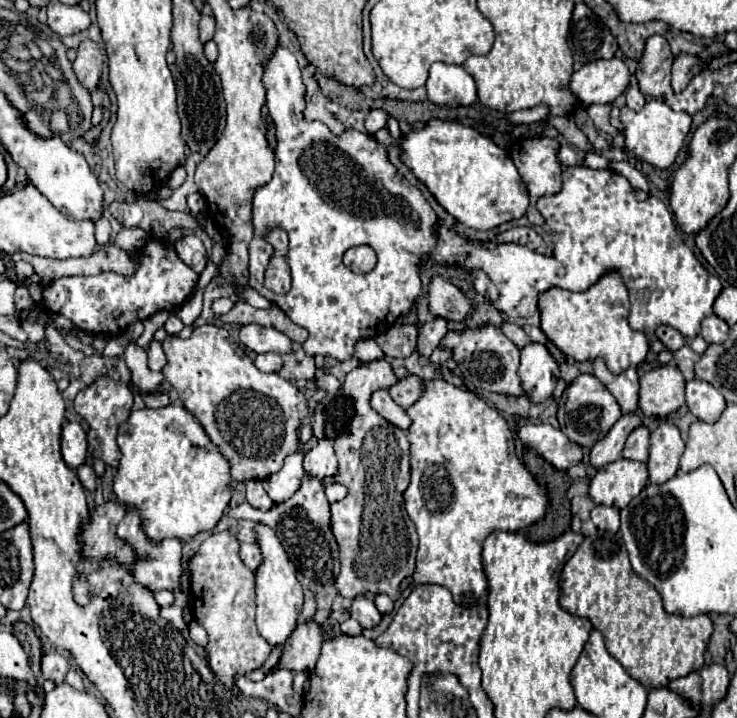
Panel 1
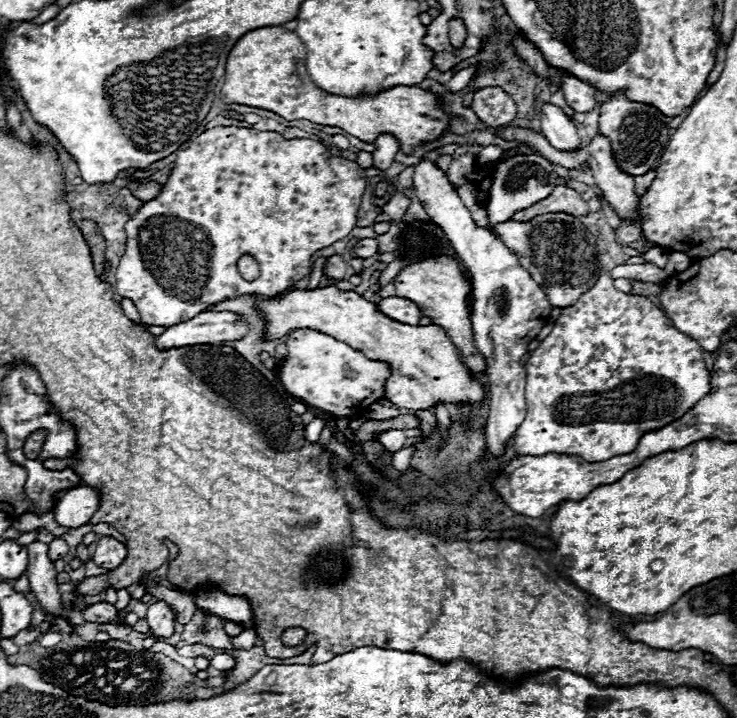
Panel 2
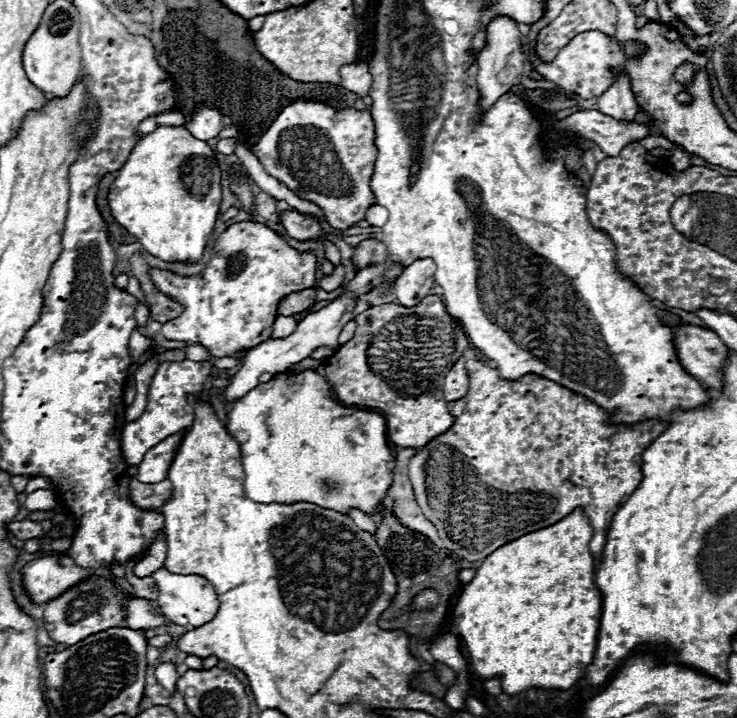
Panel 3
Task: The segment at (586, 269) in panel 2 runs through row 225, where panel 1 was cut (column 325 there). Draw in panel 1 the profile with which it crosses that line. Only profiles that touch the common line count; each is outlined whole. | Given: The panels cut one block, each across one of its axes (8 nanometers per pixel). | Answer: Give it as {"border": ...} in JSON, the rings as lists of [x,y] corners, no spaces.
{"border":[[[304,474],[300,488],[296,490],[296,494],[292,498],[288,498],[286,502],[278,504],[278,508],[272,508],[268,512],[260,512],[254,510],[248,502],[230,508],[228,516],[230,518],[242,518],[242,520],[252,520],[258,524],[266,524],[270,526],[280,544],[284,546],[284,550],[288,552],[290,560],[294,562],[294,566],[308,578],[314,578],[320,584],[326,582],[334,582],[336,572],[340,570],[338,564],[338,552],[336,552],[336,540],[328,528],[328,512],[330,512],[330,504],[324,496],[324,486],[320,484],[320,480],[312,474]]]}

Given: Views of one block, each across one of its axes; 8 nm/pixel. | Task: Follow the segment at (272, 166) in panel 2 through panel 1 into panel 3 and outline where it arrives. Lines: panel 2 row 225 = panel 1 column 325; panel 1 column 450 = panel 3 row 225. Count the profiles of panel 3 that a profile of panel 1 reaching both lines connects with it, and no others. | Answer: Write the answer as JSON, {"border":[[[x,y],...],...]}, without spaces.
{"border":[[[238,222],[218,236],[214,244],[214,256],[200,276],[182,278],[158,268],[150,268],[148,274],[162,294],[172,296],[180,304],[184,304],[184,314],[166,322],[162,328],[162,336],[168,340],[186,340],[202,344],[210,352],[210,356],[224,358],[232,356],[238,350],[250,350],[270,338],[270,328],[278,314],[278,304],[284,300],[284,296],[316,286],[316,258],[310,252],[300,254],[298,250],[288,246],[282,236],[278,236],[274,230],[266,228],[260,222]]]}

